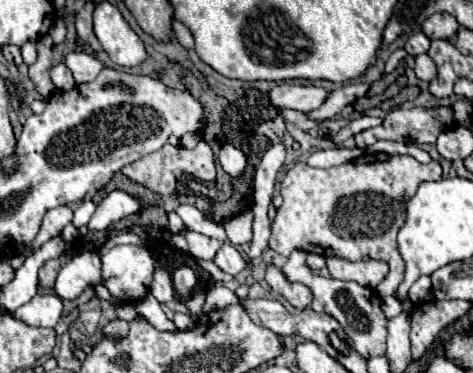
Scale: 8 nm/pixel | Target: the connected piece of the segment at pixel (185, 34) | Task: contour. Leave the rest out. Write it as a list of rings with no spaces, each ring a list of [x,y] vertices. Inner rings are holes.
[[[174,21],[174,33],[176,33],[176,39],[178,39],[178,43],[180,43],[180,45],[184,45],[186,49],[194,47],[194,37],[192,37],[190,29],[188,29],[184,23]]]

